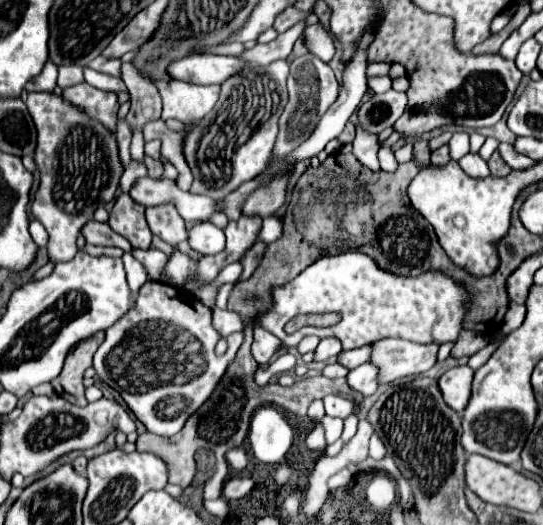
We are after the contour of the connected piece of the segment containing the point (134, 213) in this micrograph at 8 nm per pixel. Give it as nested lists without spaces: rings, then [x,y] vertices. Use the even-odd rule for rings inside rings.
[[[121,194],[109,214],[109,226],[119,236],[125,236],[133,248],[149,250],[153,234],[145,220],[145,206],[137,204],[129,194]]]

